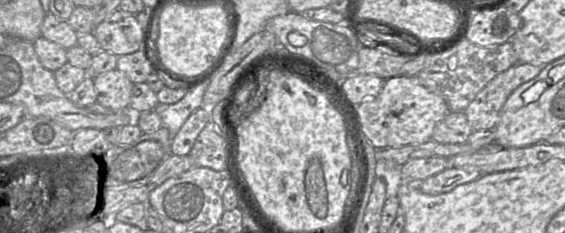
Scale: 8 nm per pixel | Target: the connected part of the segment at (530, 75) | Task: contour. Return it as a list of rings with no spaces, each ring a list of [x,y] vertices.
[[[518,62],[488,82],[463,111],[473,131],[494,129],[499,123],[500,111],[508,96],[521,84],[535,78],[541,72],[542,67],[544,66]]]

